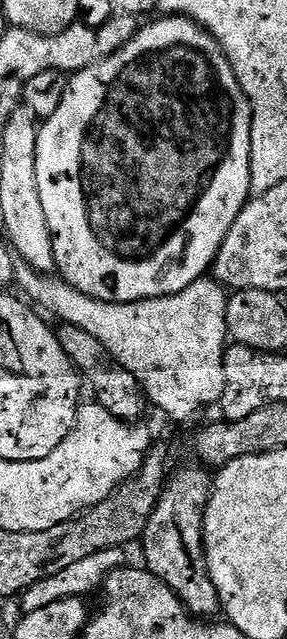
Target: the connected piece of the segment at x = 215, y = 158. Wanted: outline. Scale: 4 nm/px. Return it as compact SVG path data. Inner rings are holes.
M160 17L157 23L152 23L149 27L141 26L136 36L121 51L101 59L84 71L75 72L69 78L62 105L58 105L50 118L39 124L36 144L38 197L42 197L42 210L46 212L46 225L52 234L59 274L82 293L106 302L134 303L176 295L192 282L205 278L226 233L230 233L238 213L252 195L252 104L244 96L240 83L233 77L228 57L216 38L187 17ZM224 79L229 79L228 87L224 84Z

